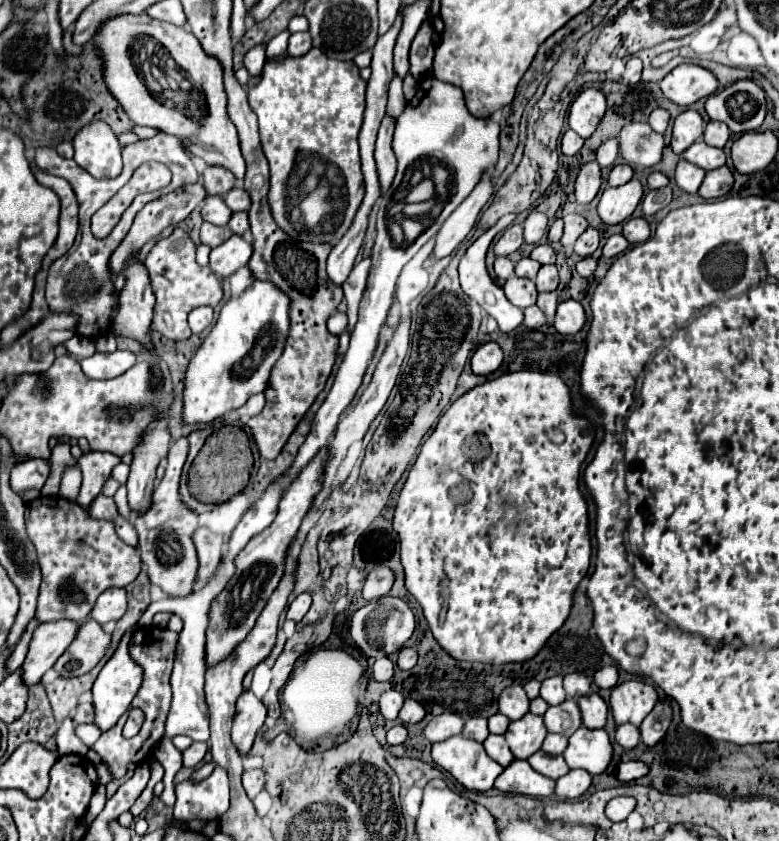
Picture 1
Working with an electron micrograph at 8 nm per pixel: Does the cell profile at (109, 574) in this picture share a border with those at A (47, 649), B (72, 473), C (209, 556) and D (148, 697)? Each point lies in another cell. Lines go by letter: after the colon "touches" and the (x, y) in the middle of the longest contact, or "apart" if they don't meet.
A: touches (62, 618)
B: touches (65, 498)
C: apart
D: apart

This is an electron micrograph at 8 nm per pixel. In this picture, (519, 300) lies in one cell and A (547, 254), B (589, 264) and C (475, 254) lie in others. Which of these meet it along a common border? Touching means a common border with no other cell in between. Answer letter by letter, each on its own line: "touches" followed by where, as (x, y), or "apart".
A: apart
B: apart
C: touches (509, 299)

